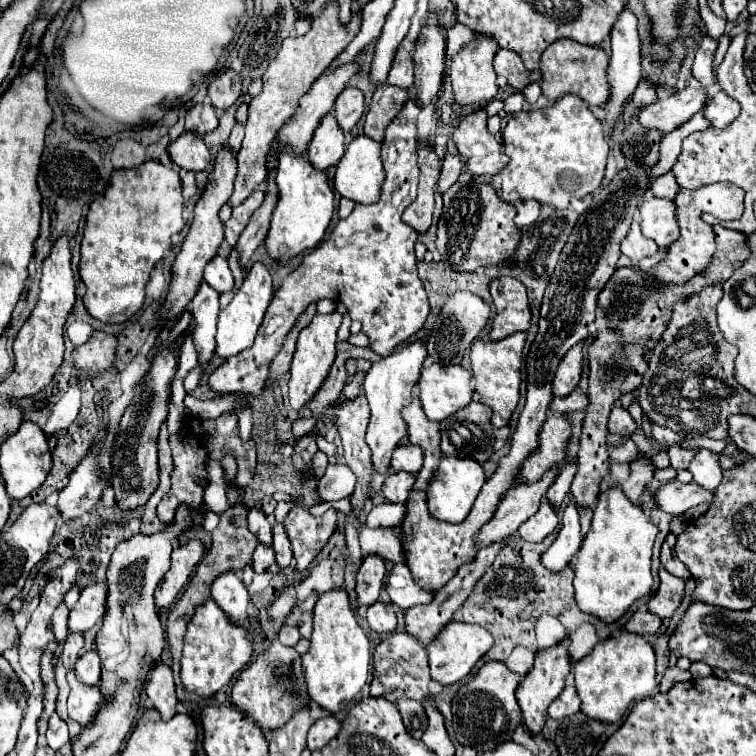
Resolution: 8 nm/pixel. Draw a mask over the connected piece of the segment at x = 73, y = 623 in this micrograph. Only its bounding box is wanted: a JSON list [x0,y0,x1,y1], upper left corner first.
[68,583,106,631]

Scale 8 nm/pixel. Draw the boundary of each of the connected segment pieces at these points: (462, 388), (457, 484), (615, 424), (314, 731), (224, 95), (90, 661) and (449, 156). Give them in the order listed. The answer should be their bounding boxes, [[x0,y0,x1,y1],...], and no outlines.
[[416,365,472,421],[428,455,486,523],[608,407,638,435],[308,715,342,751],[208,69,242,109],[76,651,100,685],[438,151,466,195]]

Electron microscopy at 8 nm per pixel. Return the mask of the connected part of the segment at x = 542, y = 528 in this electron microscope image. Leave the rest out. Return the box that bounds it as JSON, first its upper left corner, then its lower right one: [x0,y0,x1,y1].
[518,499,558,543]

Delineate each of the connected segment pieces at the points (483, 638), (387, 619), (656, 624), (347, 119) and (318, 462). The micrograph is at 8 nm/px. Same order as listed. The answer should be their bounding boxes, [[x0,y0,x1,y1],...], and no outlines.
[[426,621,494,685],[366,603,396,633],[626,611,662,635],[334,87,364,133],[312,451,328,479]]

